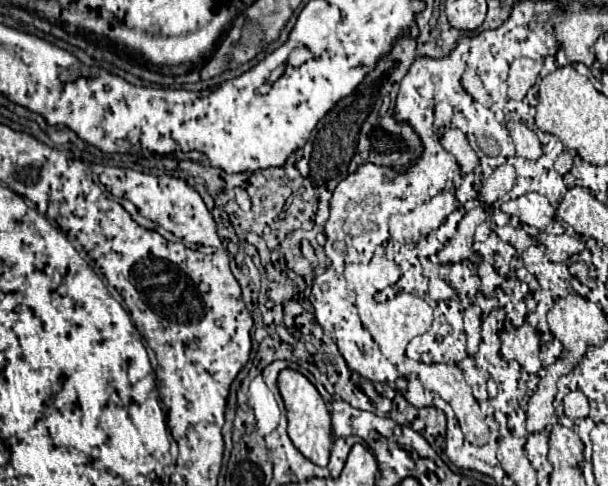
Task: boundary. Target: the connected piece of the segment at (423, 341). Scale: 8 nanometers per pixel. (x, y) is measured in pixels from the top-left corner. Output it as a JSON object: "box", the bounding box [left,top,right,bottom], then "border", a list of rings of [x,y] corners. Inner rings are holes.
{"box":[406,323,469,366],"border":[[[434,323],[432,328],[425,334],[417,336],[409,342],[406,347],[406,355],[411,359],[417,359],[430,366],[439,363],[460,366],[461,361],[465,361],[464,359],[469,358],[466,353],[466,336],[464,332],[461,332],[461,338],[458,337],[458,339],[452,338],[452,333],[441,337],[437,333],[437,327],[440,329],[441,325],[439,326],[436,324],[437,323]]]}

